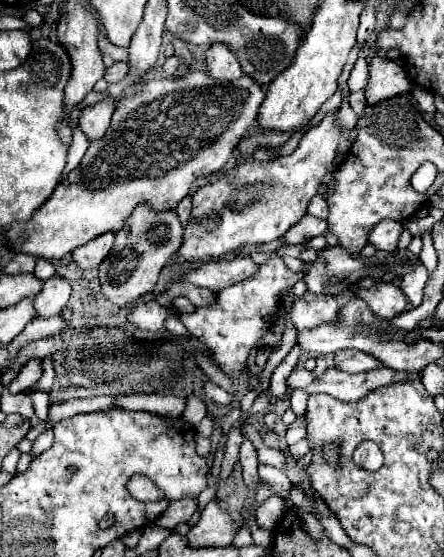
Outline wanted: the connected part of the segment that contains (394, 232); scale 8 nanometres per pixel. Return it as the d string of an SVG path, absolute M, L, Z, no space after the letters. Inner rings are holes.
M383 220L383 222L379 222L379 224L371 230L369 242L371 242L373 246L377 246L377 250L395 252L401 232L403 232L403 224L401 224L401 222Z

